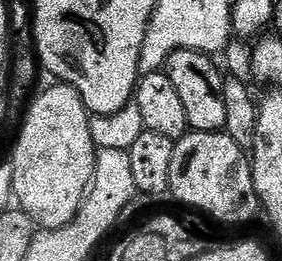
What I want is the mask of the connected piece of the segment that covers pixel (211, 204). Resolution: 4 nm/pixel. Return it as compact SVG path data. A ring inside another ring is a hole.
M187 132L185 137L175 141L172 151L172 175L169 196L174 196L182 205L219 221L222 225L246 225L260 213L258 192L254 186L254 167L247 150L242 149L229 135L221 133Z

